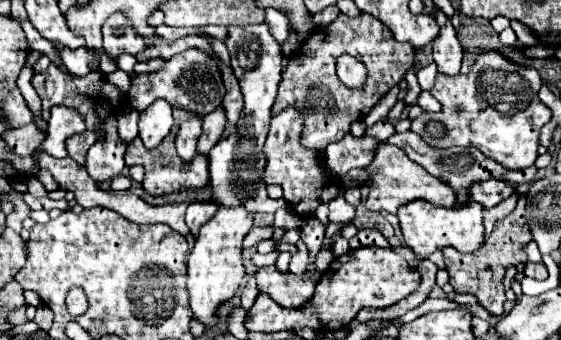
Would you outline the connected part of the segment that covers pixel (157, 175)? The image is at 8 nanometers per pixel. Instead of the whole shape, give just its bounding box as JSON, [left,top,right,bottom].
[126,123,210,195]

